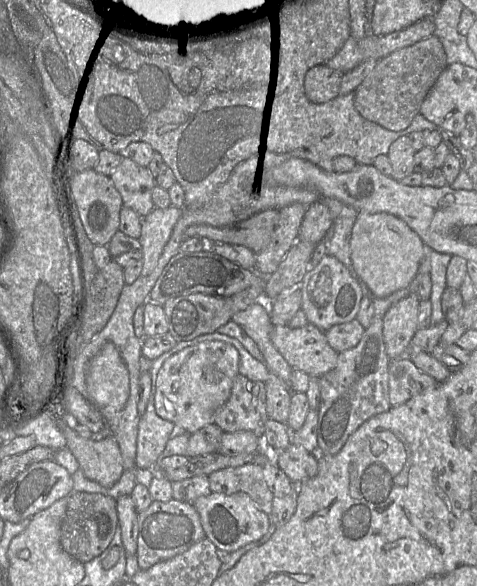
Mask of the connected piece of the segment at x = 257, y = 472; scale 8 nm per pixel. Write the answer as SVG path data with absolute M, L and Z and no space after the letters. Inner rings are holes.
M248 462L237 467L217 470L208 475L212 492L226 495L247 493L257 508L266 514L272 512L274 494L269 490L260 463Z

